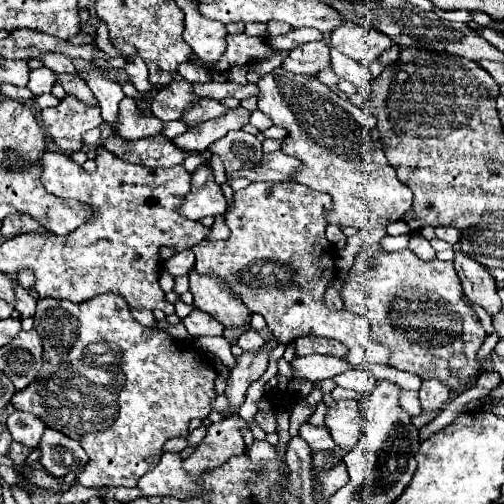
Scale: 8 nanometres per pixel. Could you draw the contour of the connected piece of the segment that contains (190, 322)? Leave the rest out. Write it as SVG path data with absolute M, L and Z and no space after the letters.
M193 309L191 315L183 319L183 325L187 327L191 337L215 337L223 335L223 325L209 313L201 309Z

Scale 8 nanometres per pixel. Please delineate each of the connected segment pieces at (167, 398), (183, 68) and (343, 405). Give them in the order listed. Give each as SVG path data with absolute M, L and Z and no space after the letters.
M103 293L79 305L59 299L39 299L33 319L43 341L43 367L37 381L15 393L11 403L19 411L41 417L47 427L79 439L89 455L89 463L77 475L81 485L135 487L139 477L161 459L167 439L187 435L191 419L205 419L209 415L209 405L217 395L213 363L167 333L143 327L135 321L119 293Z
M188 61L179 65L178 73L182 78L191 81L191 83L205 83L212 80L209 72L205 68L196 66Z
M337 401L335 407L327 409L325 425L341 449L353 451L365 425L359 401Z

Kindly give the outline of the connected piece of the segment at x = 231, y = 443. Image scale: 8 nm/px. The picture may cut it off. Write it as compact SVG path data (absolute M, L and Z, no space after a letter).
M225 419L221 423L211 423L207 427L207 437L197 445L197 449L183 461L183 469L195 481L209 467L223 465L229 457L241 455L245 445L241 437L241 427L249 427L243 419Z

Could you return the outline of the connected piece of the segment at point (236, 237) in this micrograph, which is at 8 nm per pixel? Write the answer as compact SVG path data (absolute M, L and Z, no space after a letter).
M251 183L233 195L233 201L225 211L225 223L231 229L231 237L225 241L203 241L193 247L197 257L195 271L201 275L217 275L231 293L245 301L251 313L261 313L265 317L269 329L283 345L305 335L331 337L349 347L349 363L363 367L371 363L387 365L387 349L363 333L363 317L349 311L335 311L325 305L325 291L331 287L331 281L337 279L335 255L331 257L331 243L327 243L325 237L325 213L329 209L331 199L327 193L309 189L301 183Z

